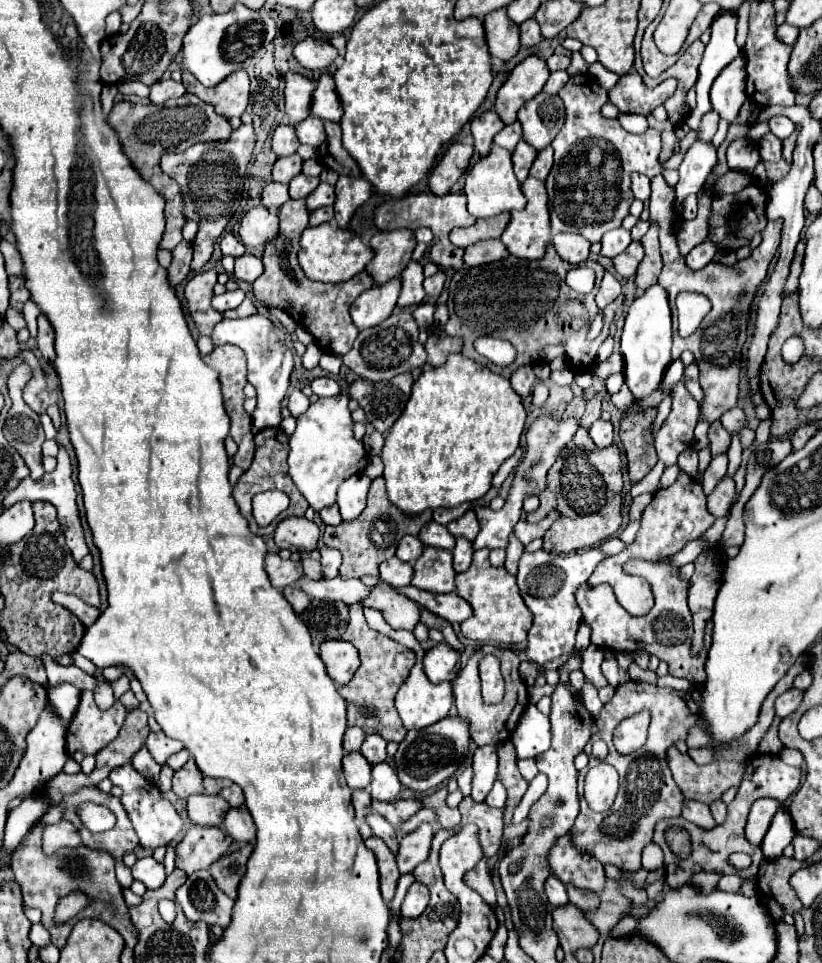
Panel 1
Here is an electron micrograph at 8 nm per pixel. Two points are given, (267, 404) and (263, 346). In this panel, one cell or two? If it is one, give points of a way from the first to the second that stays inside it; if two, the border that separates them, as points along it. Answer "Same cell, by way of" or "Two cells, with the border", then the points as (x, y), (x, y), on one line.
Same cell, by way of (264, 375)

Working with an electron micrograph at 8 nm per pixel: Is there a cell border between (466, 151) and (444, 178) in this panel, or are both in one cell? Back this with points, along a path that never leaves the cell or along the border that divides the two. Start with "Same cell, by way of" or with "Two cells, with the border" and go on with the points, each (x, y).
Same cell, by way of (453, 153)

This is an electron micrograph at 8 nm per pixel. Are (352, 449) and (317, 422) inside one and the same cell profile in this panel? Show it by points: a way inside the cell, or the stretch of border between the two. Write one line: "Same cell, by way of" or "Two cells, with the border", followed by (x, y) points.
Same cell, by way of (330, 443)

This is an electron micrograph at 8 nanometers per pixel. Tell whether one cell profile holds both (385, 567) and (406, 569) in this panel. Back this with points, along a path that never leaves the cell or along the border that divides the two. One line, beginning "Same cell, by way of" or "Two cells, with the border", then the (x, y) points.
Same cell, by way of (393, 570)

